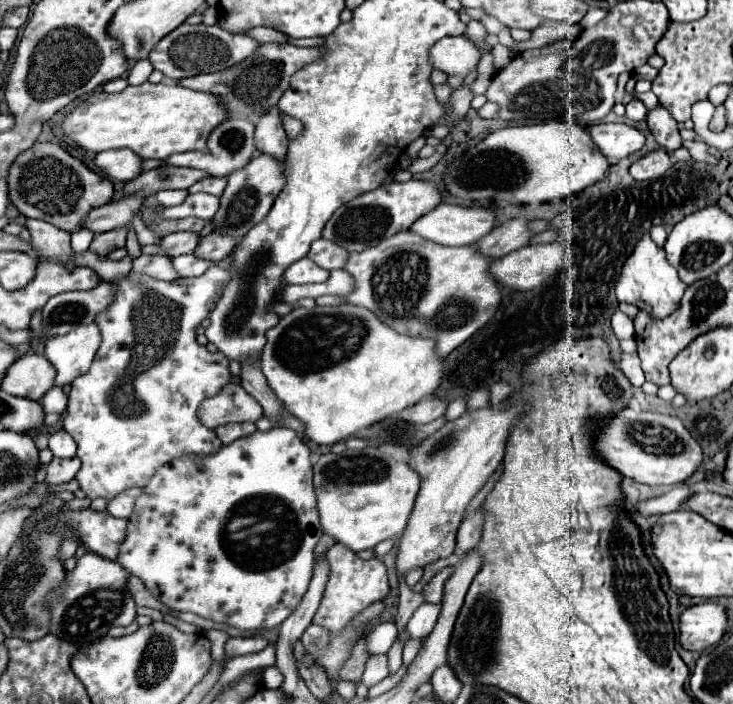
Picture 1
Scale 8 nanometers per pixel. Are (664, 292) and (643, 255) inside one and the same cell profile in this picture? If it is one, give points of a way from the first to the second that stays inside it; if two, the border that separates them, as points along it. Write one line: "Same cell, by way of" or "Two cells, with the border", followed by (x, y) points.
Same cell, by way of (654, 284)

